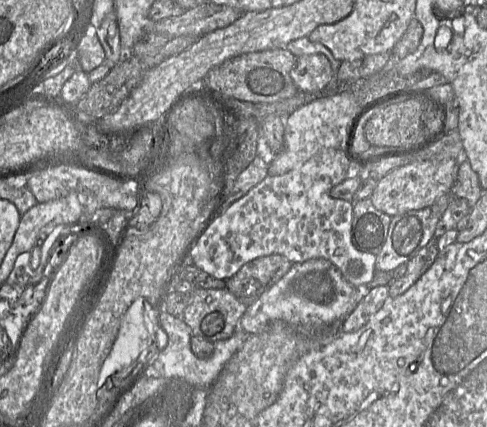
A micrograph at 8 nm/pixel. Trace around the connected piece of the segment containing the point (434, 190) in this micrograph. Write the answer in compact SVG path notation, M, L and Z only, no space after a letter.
M453 158L415 161L393 169L377 183L370 199L374 206L389 216L432 206L451 191L457 176L458 162Z

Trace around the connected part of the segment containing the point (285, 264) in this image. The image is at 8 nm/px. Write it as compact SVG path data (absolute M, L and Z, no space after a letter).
M280 254L257 257L226 279L225 288L248 306L279 281L292 264L289 259Z

